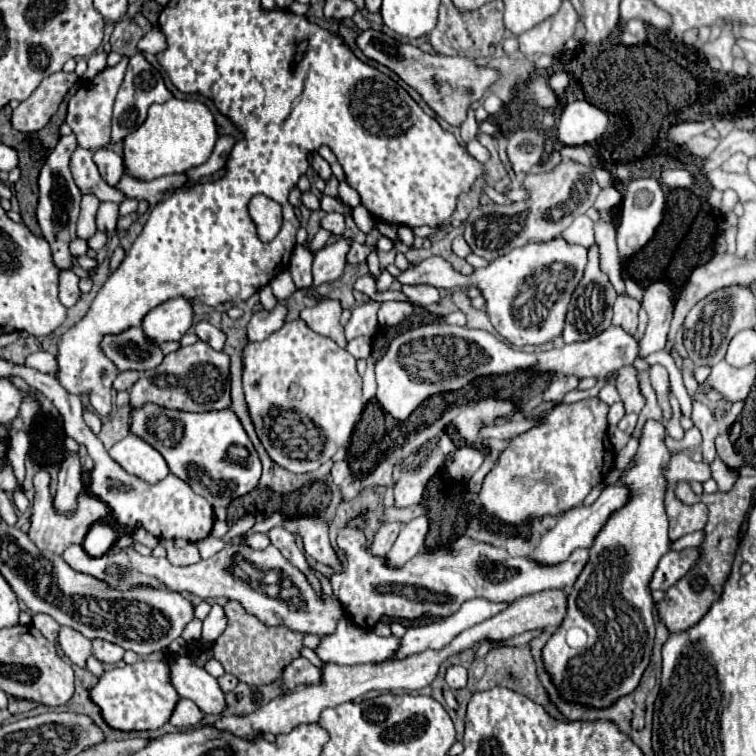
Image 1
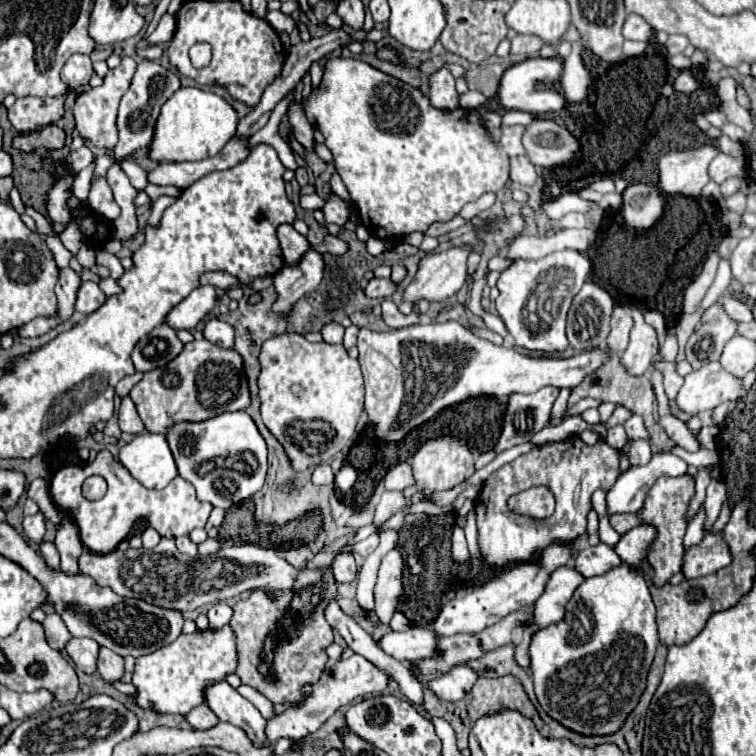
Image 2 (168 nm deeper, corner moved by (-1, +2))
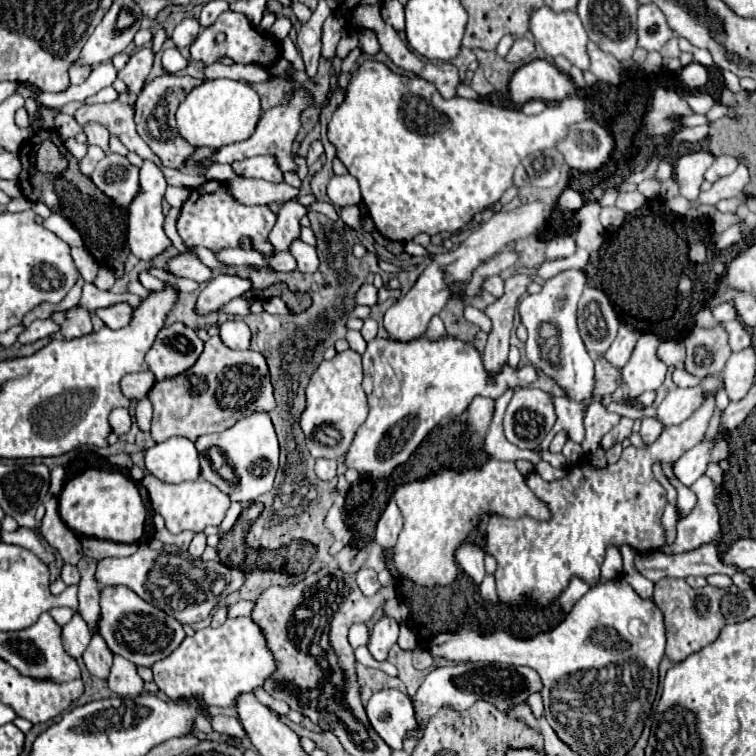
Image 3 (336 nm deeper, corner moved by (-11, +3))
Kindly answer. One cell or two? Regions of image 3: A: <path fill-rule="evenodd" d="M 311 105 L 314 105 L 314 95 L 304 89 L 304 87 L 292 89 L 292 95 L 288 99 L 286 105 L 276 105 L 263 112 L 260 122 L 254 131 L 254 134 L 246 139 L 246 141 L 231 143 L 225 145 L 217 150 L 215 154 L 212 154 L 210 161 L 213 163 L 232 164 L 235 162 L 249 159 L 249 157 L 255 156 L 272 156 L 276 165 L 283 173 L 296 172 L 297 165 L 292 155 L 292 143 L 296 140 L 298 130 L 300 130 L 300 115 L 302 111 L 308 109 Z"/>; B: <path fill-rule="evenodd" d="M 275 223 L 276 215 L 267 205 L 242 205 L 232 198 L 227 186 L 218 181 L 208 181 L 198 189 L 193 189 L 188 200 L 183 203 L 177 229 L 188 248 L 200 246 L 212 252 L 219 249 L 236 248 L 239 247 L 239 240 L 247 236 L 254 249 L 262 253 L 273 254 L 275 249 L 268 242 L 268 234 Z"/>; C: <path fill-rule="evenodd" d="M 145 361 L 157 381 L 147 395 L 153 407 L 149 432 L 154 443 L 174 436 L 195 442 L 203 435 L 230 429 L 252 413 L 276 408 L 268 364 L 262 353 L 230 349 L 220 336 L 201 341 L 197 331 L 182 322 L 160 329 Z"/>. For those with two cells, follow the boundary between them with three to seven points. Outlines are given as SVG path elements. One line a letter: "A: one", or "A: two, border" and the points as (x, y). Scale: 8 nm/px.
A: one
B: one
C: two, border (205, 342), (203, 350), (191, 367), (178, 376), (165, 378), (157, 382)

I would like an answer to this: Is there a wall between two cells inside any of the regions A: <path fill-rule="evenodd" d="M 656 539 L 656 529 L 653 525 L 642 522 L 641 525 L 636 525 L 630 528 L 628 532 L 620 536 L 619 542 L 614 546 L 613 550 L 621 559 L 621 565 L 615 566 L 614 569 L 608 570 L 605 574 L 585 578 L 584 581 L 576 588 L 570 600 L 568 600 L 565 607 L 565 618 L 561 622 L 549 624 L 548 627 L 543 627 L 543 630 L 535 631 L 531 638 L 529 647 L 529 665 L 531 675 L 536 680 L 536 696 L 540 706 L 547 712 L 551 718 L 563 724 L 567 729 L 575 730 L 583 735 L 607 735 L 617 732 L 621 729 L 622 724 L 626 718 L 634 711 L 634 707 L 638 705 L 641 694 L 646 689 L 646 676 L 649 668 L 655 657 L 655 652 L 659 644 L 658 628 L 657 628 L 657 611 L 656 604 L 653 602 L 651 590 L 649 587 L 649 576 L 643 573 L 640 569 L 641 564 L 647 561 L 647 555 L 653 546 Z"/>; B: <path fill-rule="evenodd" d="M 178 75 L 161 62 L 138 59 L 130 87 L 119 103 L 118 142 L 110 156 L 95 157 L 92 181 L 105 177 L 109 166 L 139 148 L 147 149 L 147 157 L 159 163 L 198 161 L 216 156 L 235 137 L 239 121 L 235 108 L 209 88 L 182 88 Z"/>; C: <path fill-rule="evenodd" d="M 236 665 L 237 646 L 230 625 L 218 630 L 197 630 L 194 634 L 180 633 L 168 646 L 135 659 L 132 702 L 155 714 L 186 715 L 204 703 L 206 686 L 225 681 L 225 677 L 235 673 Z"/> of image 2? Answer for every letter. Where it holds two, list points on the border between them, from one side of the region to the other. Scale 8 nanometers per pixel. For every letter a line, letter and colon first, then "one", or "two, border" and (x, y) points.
A: one
B: two, border (180, 86), (160, 106), (153, 127), (152, 137), (147, 148)
C: one

